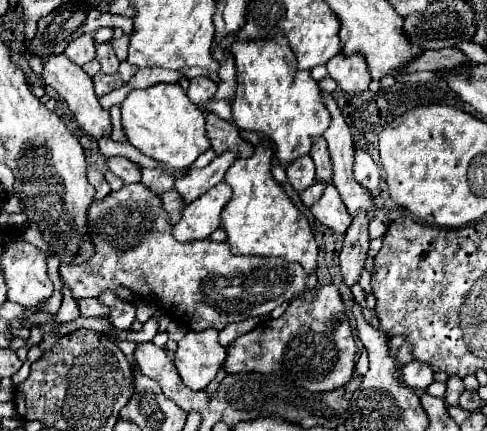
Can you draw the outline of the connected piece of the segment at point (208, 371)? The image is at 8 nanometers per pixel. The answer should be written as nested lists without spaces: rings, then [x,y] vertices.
[[[208,328],[204,332],[188,332],[174,354],[174,364],[180,378],[190,390],[204,390],[218,374],[226,360],[226,348],[218,342],[218,330]]]

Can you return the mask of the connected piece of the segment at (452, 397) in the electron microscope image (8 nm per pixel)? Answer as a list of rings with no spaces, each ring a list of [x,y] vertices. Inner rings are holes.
[[[450,376],[446,380],[446,394],[444,394],[444,400],[450,404],[450,406],[458,406],[458,396],[464,392],[464,382],[456,376]]]

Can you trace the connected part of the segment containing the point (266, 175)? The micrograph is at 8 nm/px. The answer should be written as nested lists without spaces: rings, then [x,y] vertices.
[[[256,146],[250,158],[238,158],[226,172],[226,182],[232,186],[232,198],[222,210],[222,230],[234,254],[254,254],[264,258],[284,258],[298,262],[308,274],[316,272],[318,246],[306,216],[288,200],[284,188],[272,178],[270,172],[272,150]]]

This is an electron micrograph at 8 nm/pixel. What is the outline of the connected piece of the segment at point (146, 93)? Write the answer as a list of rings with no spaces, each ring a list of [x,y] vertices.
[[[154,84],[146,90],[132,90],[122,102],[122,126],[132,146],[162,162],[168,170],[190,168],[190,164],[210,148],[204,112],[188,100],[180,84]]]

